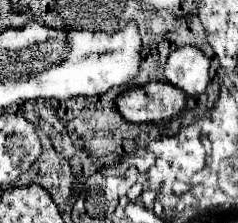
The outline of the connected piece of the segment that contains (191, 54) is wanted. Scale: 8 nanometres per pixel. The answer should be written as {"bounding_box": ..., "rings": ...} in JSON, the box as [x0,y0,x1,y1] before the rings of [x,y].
{"bounding_box":[164,46,210,96],"rings":[[[194,46],[174,50],[164,66],[168,84],[180,88],[186,96],[200,96],[210,82],[210,60]]]}

